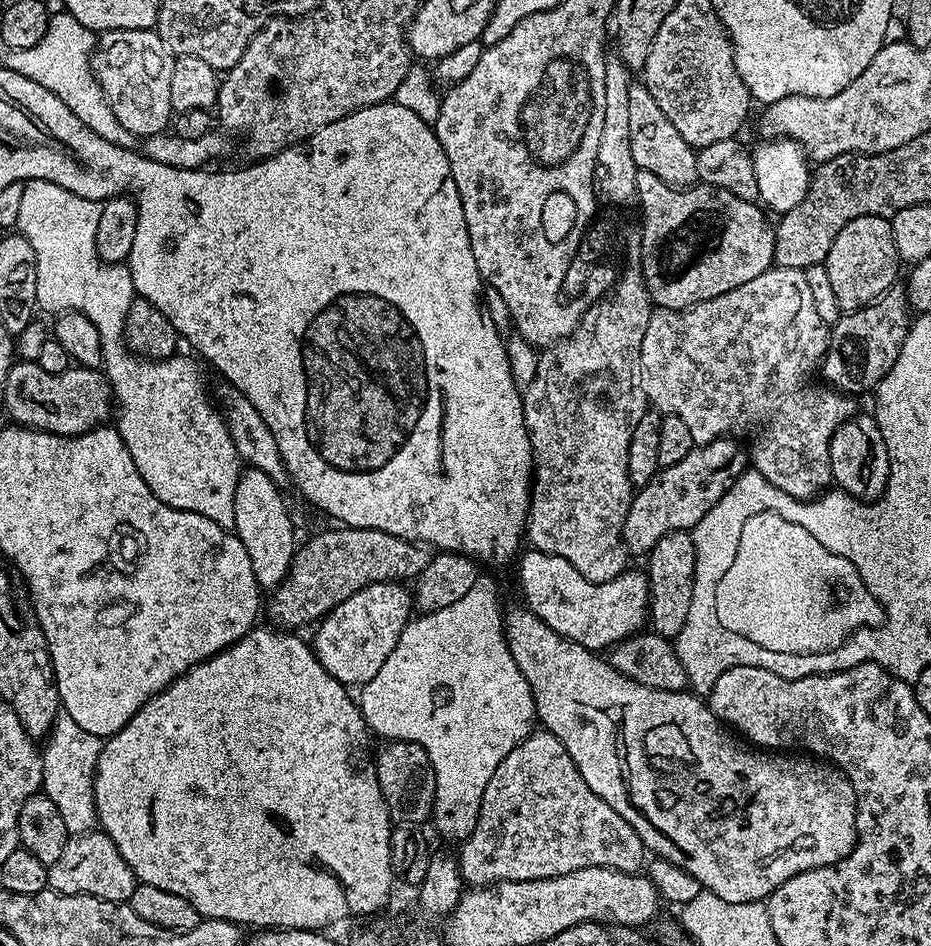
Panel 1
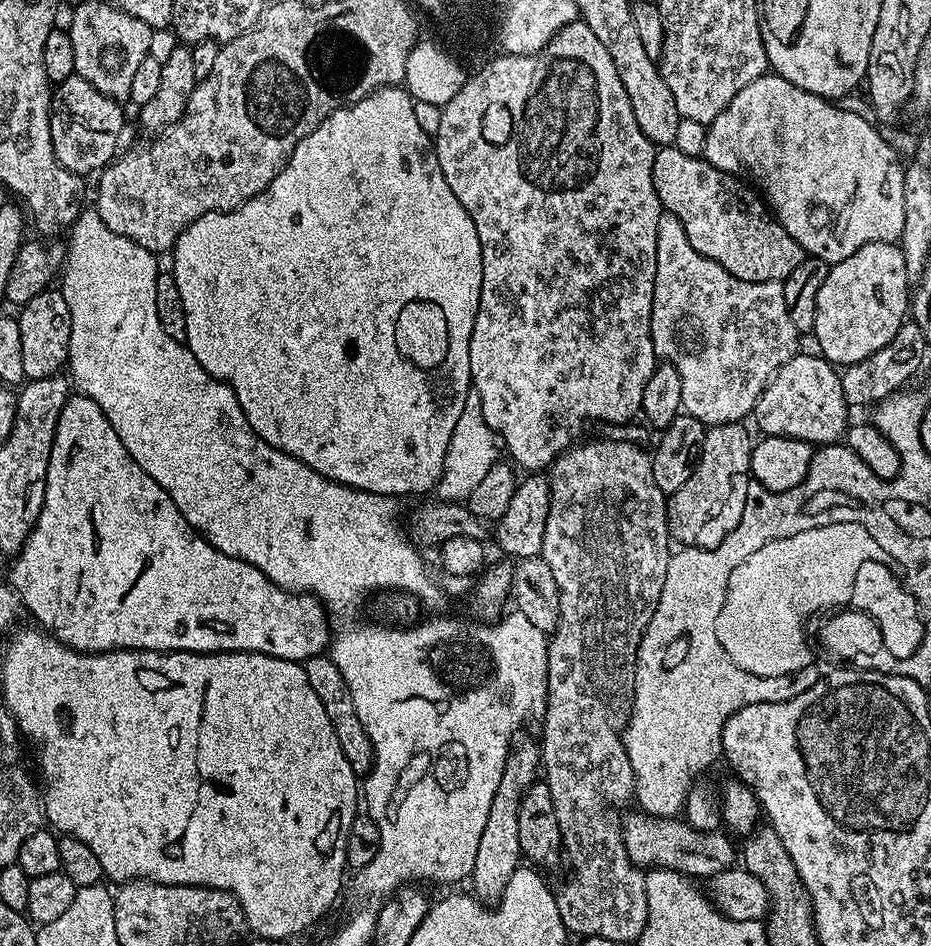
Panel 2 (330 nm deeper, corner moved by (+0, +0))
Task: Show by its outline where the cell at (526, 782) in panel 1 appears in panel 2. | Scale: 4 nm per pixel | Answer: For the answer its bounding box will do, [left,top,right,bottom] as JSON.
[623,810,738,878]

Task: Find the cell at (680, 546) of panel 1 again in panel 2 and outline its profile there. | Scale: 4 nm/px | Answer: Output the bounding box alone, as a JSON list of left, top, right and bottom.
[668,424,754,548]

